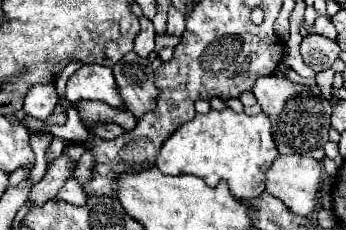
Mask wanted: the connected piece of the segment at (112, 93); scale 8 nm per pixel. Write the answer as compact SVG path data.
M82 64L66 84L66 100L76 104L80 100L102 100L110 106L122 108L124 102L116 96L116 82L112 70L100 64Z

